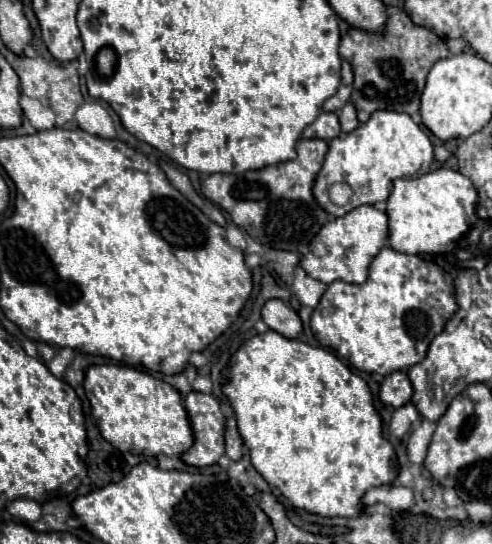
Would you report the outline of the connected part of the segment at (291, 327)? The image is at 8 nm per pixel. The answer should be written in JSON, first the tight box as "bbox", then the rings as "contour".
{"bbox":[262,300,302,338],"contour":[[[268,300],[262,308],[262,320],[268,324],[270,330],[286,338],[298,338],[302,334],[300,316],[282,300]]]}

